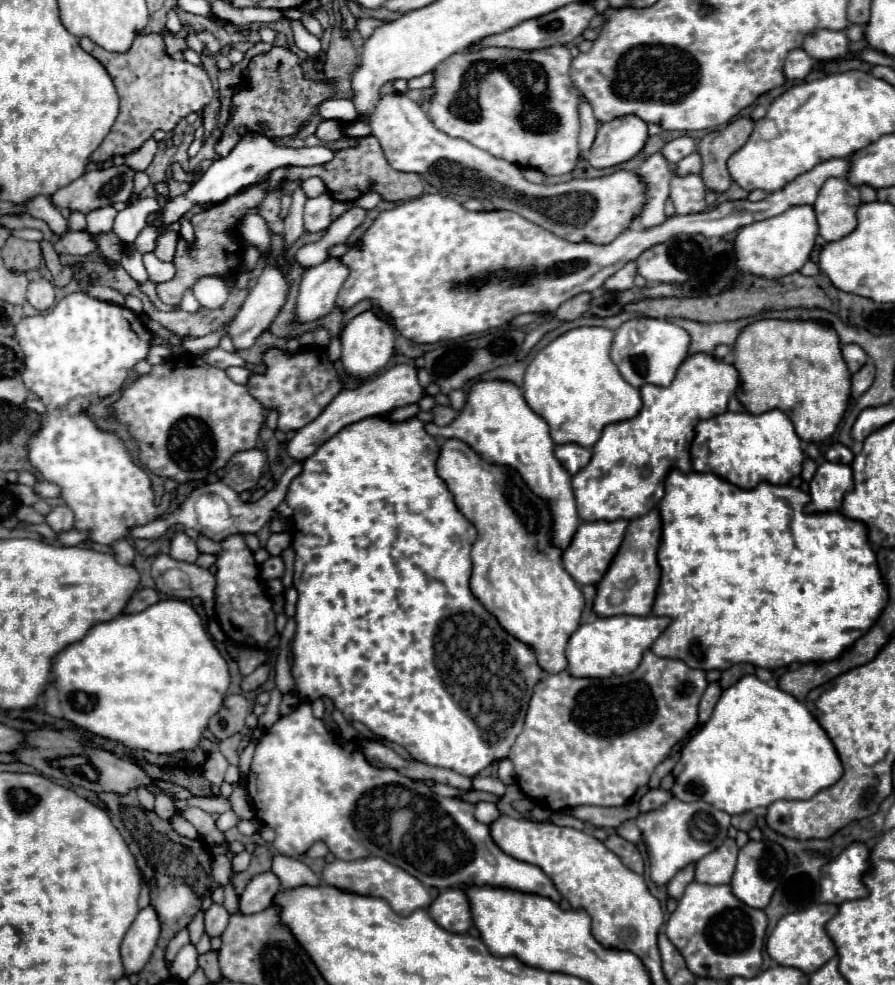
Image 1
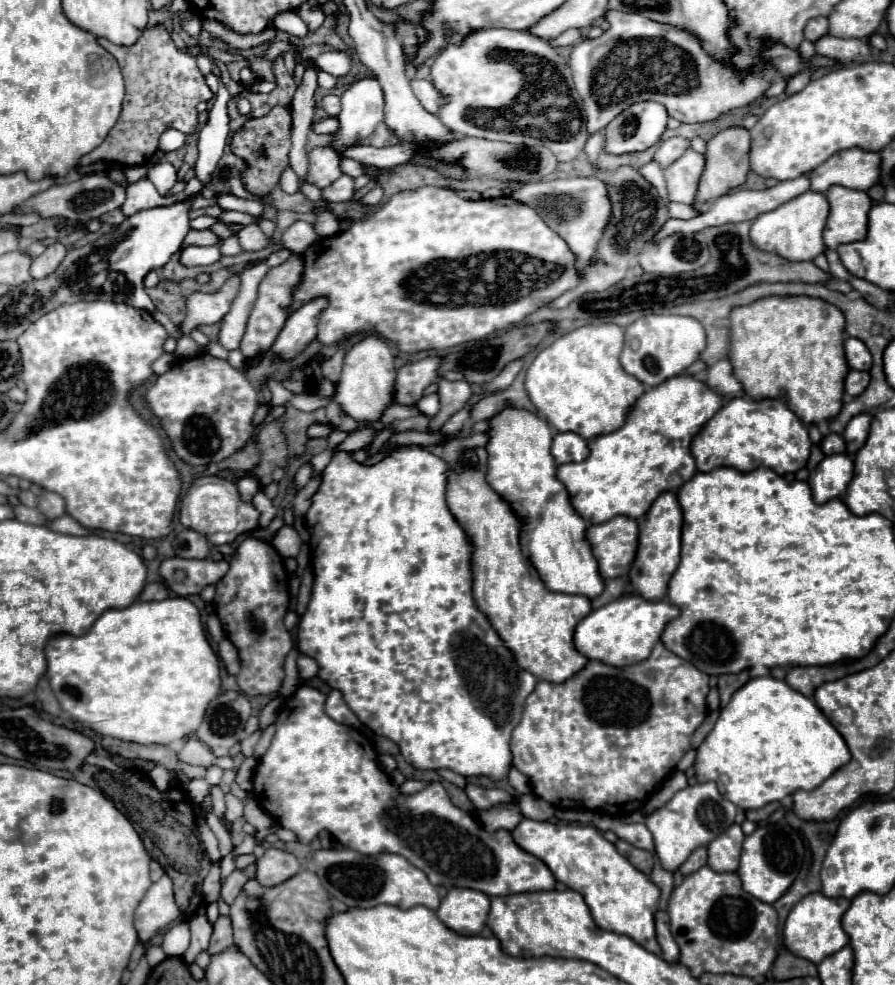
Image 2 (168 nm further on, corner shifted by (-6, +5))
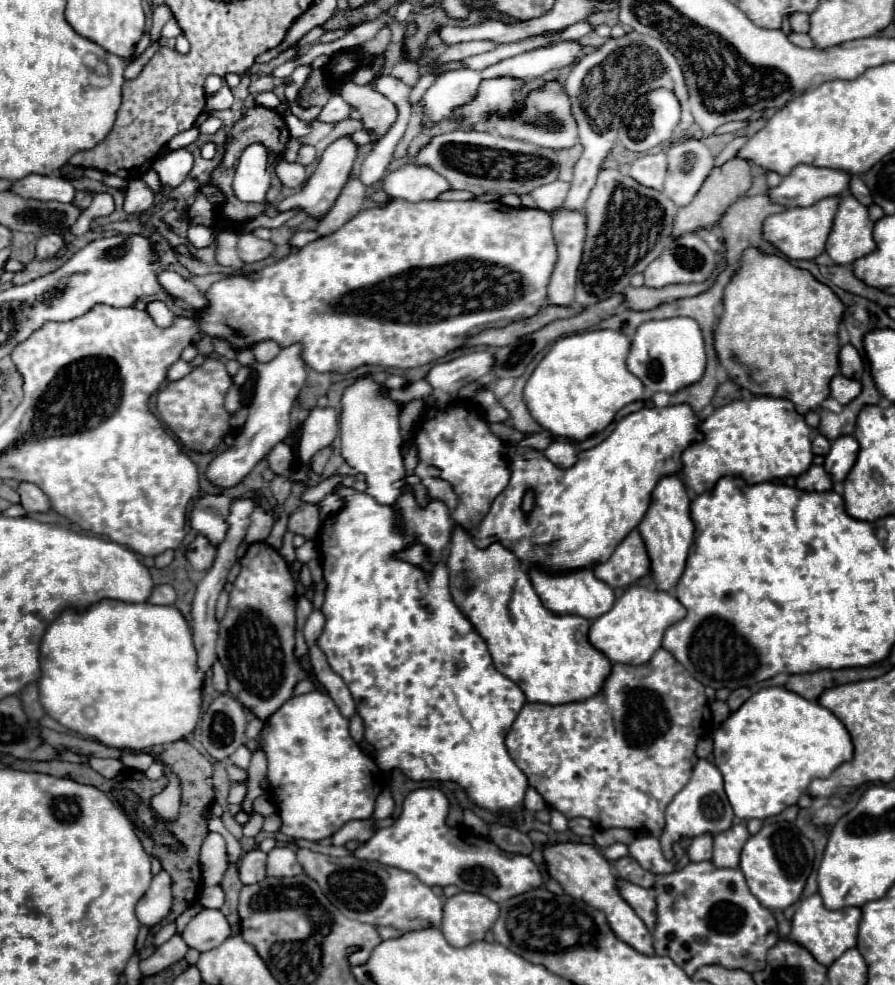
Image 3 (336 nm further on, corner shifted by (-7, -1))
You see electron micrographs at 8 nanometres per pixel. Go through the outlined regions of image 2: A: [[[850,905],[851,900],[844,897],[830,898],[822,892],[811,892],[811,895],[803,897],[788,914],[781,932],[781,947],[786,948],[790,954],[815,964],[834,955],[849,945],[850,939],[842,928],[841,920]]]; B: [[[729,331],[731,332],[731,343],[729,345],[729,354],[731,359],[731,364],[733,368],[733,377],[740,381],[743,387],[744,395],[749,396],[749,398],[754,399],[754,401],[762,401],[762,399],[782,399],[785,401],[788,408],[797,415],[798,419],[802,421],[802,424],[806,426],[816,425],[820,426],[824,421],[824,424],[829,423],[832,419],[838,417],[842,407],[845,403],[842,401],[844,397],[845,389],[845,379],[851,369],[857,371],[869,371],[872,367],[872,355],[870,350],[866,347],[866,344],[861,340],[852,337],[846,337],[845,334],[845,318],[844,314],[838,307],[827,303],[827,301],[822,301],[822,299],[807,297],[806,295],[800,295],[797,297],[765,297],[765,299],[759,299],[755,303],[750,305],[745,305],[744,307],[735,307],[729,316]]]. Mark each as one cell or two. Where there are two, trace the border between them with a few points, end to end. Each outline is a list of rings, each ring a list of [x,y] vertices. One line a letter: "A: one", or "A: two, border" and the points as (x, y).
A: one
B: two, border (846, 337), (843, 342), (844, 356), (851, 368)

